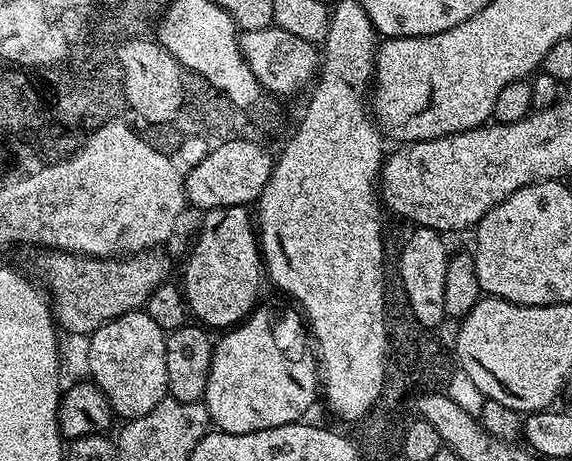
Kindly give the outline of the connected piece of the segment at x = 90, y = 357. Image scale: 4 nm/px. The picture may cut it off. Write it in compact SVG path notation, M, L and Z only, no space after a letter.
M146 310L130 311L105 325L101 325L97 330L91 332L86 343L87 367L91 370L90 382L96 383L101 389L101 393L105 393L112 412L118 418L120 415L120 420L145 417L145 413L149 413L149 409L153 409L153 405L168 398L167 378L165 377L167 335L159 328L157 321L153 321L153 317L147 315Z

